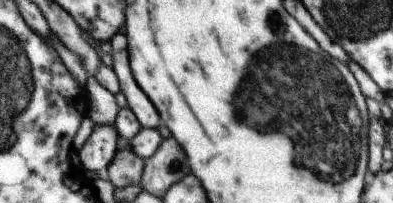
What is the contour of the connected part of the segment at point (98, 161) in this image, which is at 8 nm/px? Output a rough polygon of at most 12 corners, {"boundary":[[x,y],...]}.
{"boundary":[[95,125],[76,152],[81,168],[111,164],[118,139],[113,125]]}

